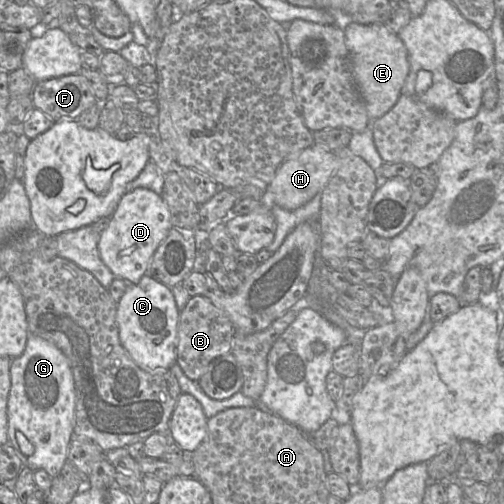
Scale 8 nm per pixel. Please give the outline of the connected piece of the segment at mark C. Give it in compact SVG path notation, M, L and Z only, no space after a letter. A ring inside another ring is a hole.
M145 274L136 284L127 283L127 289L117 303L116 322L122 346L143 370L170 369L177 362L179 312L172 289L149 275Z

